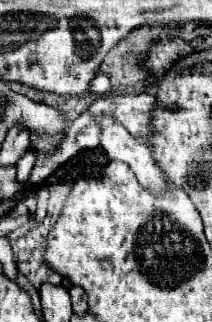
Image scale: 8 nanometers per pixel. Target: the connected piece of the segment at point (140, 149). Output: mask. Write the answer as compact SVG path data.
M95 115L95 119L101 127L101 147L107 151L107 155L111 159L125 161L149 191L161 195L167 187L167 181L153 159L151 147L145 141L133 139L133 135L121 123L117 123L115 117Z

